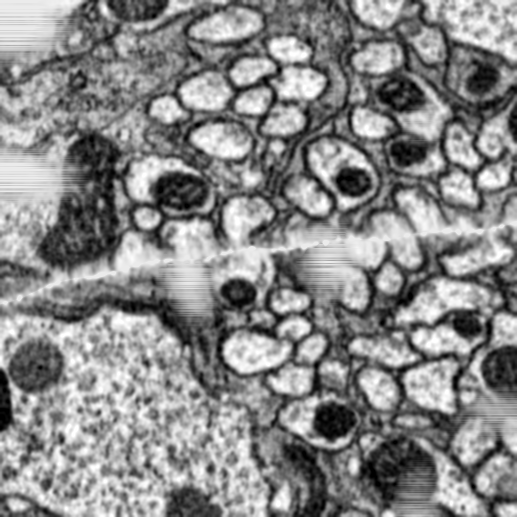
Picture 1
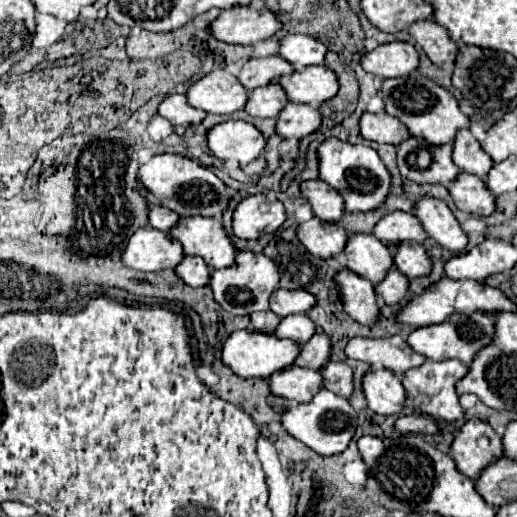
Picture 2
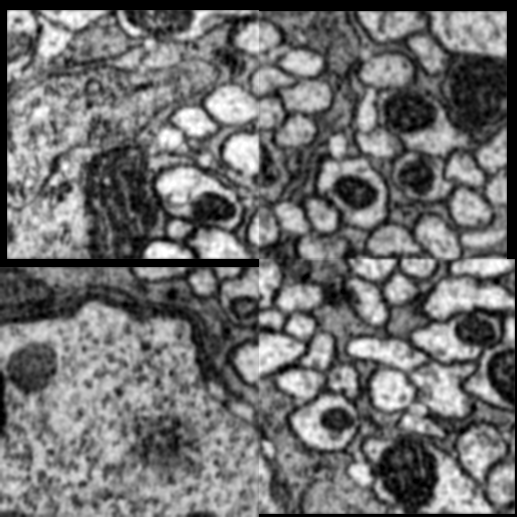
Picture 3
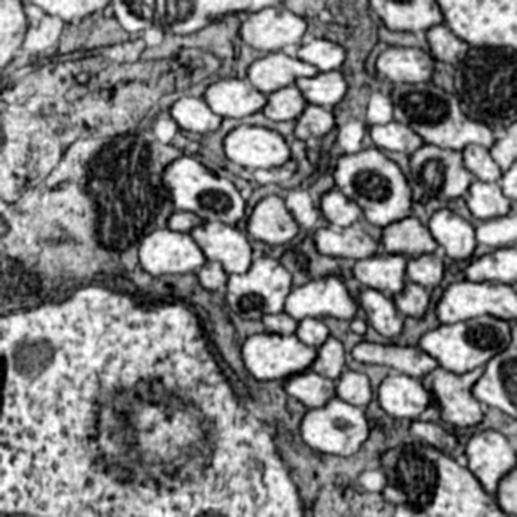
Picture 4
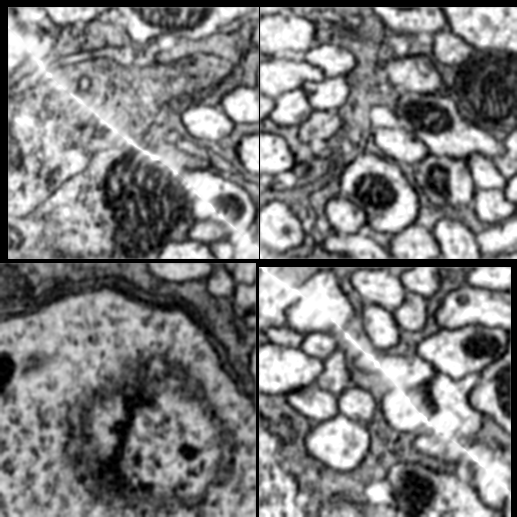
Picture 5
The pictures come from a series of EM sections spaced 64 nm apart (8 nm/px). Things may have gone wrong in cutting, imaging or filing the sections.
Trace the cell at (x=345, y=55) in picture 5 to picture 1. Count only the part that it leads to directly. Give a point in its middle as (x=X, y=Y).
(x=286, y=50)

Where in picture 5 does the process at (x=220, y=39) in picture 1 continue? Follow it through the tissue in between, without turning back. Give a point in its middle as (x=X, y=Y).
(x=270, y=35)

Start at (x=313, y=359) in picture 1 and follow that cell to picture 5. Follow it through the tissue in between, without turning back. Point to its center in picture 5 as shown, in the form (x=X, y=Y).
(x=336, y=379)

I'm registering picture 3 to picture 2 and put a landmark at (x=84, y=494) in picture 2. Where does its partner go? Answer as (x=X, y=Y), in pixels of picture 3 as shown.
(x=84, y=502)

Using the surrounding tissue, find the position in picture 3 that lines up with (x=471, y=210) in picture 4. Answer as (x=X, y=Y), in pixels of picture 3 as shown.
(x=461, y=220)

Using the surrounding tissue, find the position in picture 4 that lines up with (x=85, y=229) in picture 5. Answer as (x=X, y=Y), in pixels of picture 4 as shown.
(x=74, y=220)

